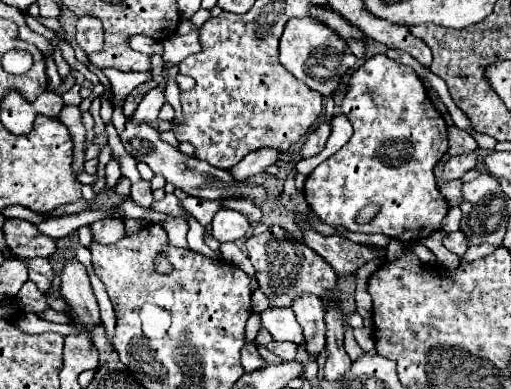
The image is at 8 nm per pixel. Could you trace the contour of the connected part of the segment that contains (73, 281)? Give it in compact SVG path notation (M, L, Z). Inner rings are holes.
M69 257L61 269L59 279L61 295L69 301L69 305L73 305L73 313L77 313L77 317L89 325L89 331L93 331L101 323L101 317L85 267L75 257Z

